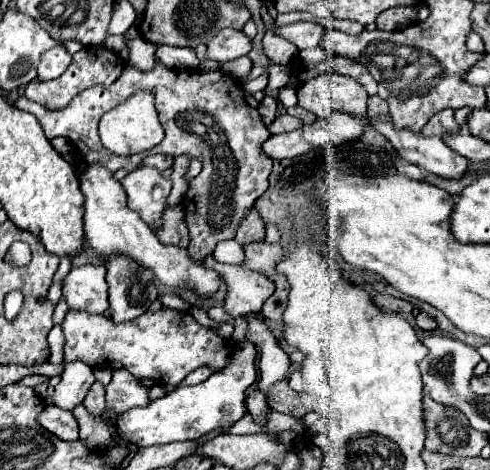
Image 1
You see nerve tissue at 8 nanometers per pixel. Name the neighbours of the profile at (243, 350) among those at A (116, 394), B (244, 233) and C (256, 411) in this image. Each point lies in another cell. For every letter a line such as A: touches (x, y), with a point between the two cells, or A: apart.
A: touches (135, 407)
B: apart
C: touches (245, 404)

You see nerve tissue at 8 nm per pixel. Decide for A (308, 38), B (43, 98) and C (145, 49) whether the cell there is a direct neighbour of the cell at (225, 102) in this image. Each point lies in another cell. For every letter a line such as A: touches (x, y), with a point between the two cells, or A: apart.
A: apart
B: touches (76, 95)
C: touches (142, 69)

